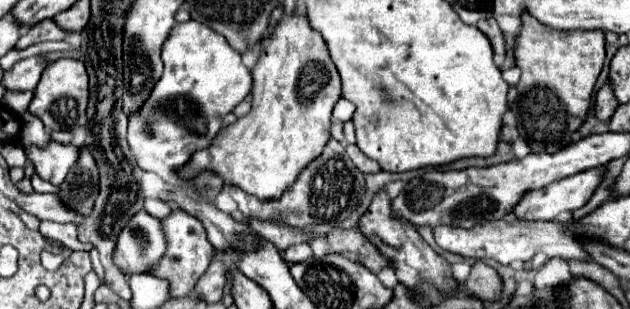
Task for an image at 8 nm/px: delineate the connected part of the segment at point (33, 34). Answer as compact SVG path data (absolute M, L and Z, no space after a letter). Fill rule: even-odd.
M42 20L40 24L34 24L32 28L28 28L22 38L16 42L16 50L24 50L32 44L38 44L38 42L52 42L52 40L64 40L70 32L64 32L60 30L54 20Z

